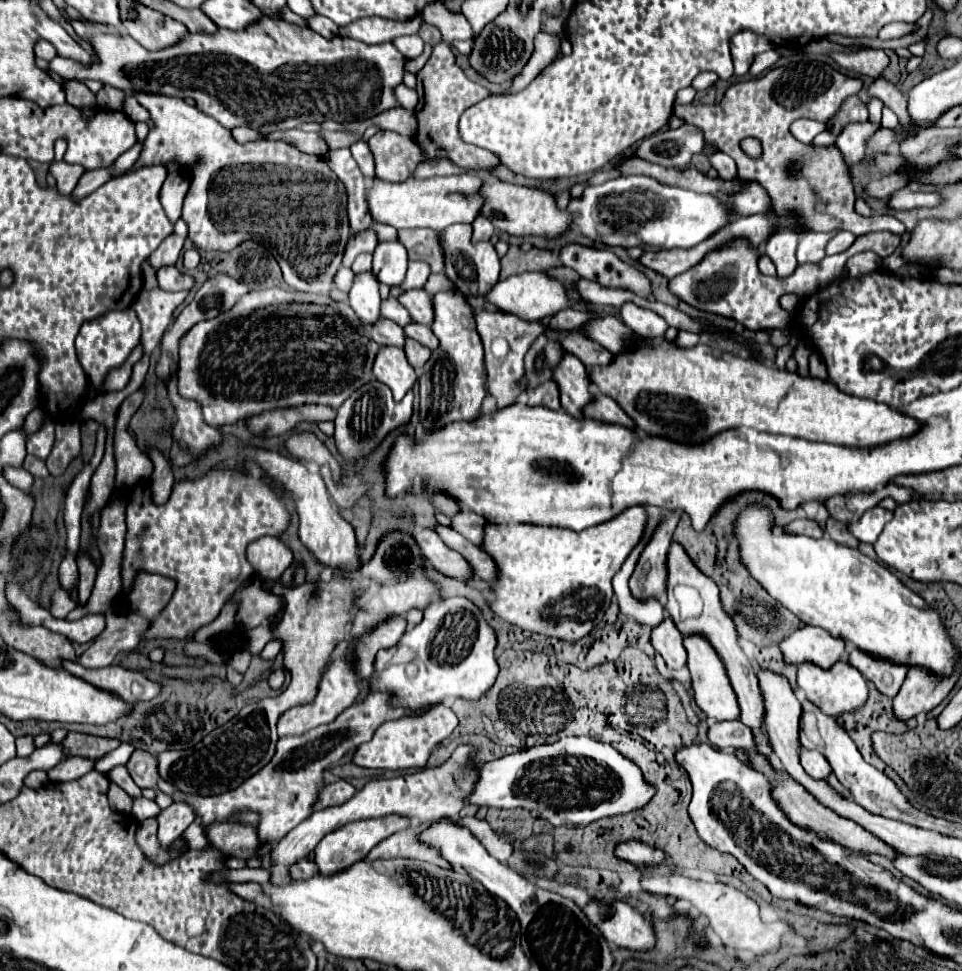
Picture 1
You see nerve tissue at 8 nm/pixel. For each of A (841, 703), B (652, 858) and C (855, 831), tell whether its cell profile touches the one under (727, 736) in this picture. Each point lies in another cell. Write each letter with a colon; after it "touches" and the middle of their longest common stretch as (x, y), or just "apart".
A: apart
B: apart
C: touches (743, 748)

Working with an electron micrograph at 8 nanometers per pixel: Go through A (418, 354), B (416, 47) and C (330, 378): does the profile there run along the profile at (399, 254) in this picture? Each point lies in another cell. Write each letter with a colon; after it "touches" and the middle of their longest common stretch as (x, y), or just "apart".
A: apart
B: apart
C: apart

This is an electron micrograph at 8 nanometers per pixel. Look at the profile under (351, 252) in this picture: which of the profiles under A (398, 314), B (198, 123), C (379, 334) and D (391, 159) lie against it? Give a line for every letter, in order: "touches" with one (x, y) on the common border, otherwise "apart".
A: apart
B: touches (344, 248)
C: apart
D: apart

